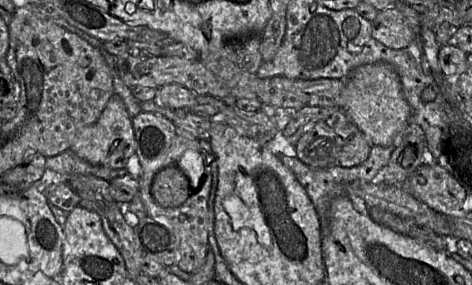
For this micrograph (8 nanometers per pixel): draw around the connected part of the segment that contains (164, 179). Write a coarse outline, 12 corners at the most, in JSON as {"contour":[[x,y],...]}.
{"contour":[[177,166],[161,169],[151,193],[164,208],[181,206],[198,185]]}

